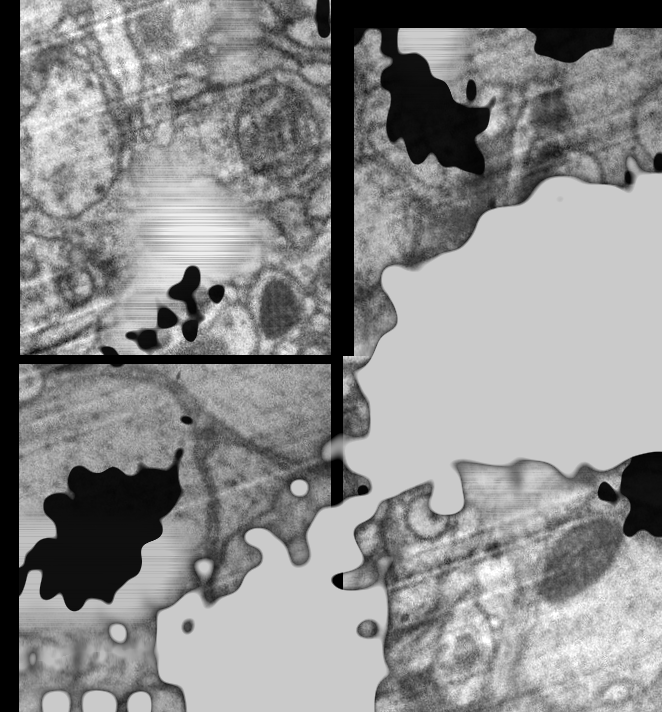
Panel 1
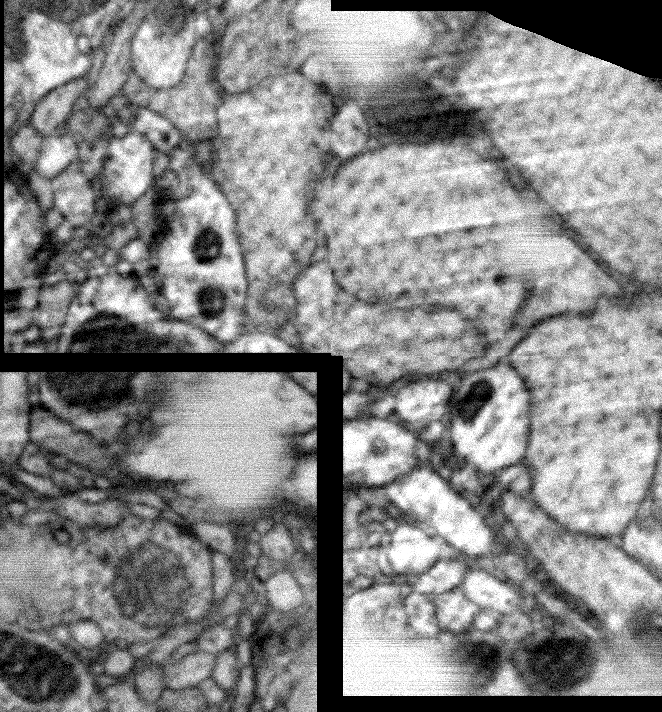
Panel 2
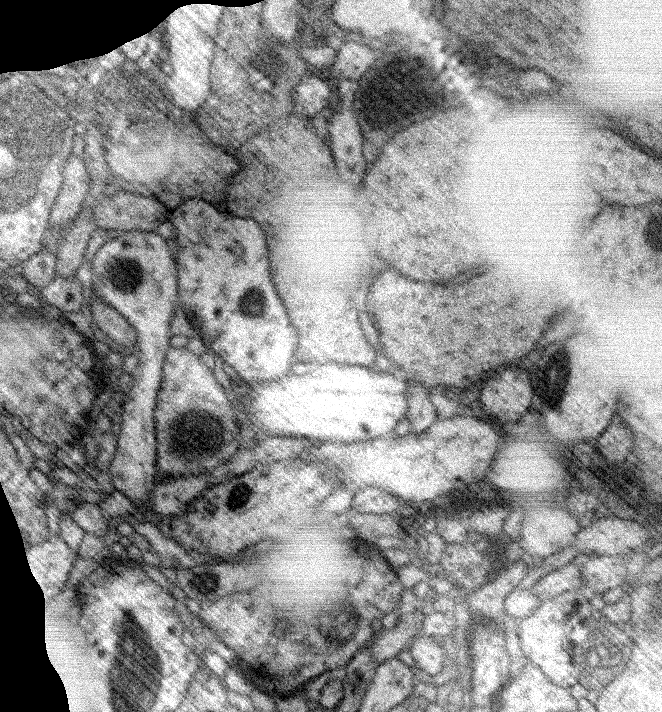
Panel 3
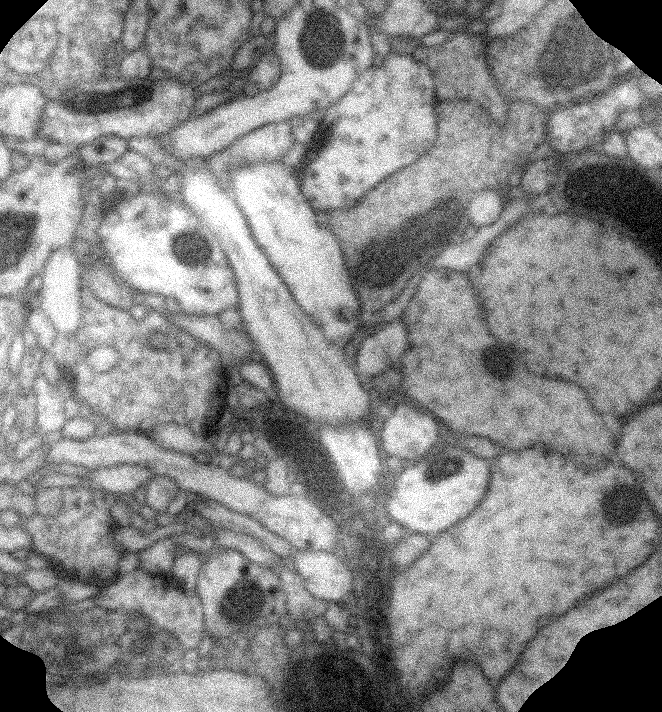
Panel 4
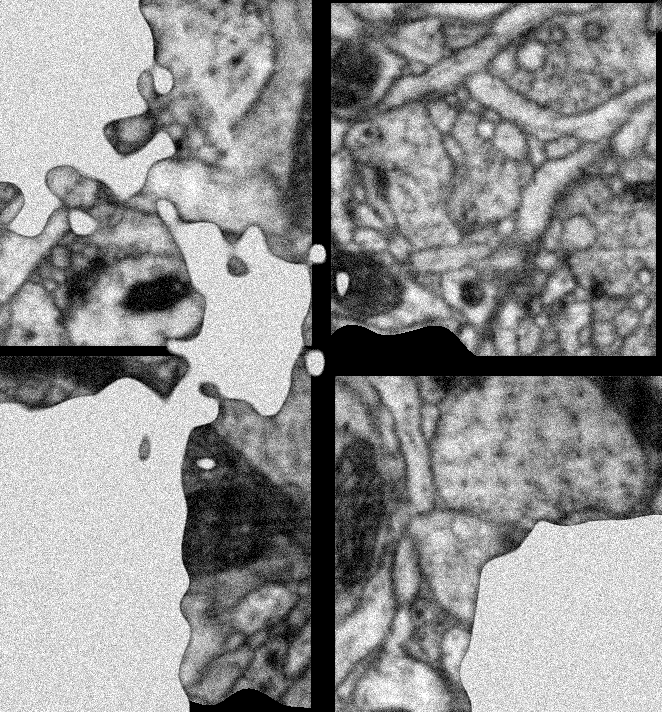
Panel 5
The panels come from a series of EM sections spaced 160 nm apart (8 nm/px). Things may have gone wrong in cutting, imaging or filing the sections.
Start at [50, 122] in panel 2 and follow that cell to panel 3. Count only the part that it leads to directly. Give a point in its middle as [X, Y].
[77, 179]

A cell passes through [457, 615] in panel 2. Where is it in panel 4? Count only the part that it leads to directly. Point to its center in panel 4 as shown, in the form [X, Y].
[302, 606]

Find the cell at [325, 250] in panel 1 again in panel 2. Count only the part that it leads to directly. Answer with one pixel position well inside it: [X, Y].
[124, 704]

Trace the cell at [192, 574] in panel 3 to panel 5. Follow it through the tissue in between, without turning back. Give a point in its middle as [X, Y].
[457, 37]

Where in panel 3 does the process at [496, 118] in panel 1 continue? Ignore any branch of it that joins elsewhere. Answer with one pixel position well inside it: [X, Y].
[135, 273]

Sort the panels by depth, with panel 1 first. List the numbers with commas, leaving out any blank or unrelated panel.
1, 2, 3, 4, 5

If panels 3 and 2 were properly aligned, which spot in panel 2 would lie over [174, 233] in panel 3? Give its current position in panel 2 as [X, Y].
[156, 150]

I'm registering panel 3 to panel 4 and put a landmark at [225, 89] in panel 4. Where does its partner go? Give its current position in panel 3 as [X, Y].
[110, 387]

